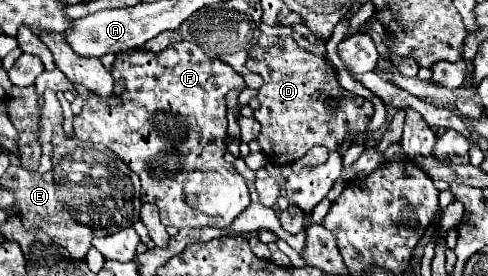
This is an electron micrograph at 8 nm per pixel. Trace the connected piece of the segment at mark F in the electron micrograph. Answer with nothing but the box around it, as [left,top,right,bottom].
[74,42,250,228]

